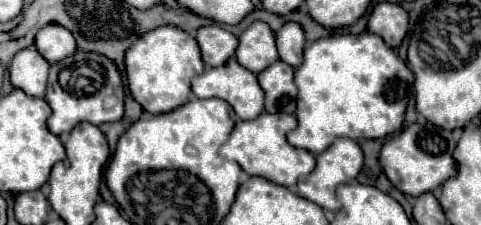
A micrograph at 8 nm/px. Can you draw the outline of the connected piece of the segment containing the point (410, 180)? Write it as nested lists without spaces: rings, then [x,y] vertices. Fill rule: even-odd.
[[[415,122],[415,124],[409,124],[399,136],[383,144],[379,162],[383,166],[385,176],[397,190],[409,196],[421,196],[423,192],[433,192],[437,186],[441,186],[445,180],[457,174],[453,148],[455,148],[455,140],[451,132],[441,130],[429,122],[425,124]]]

